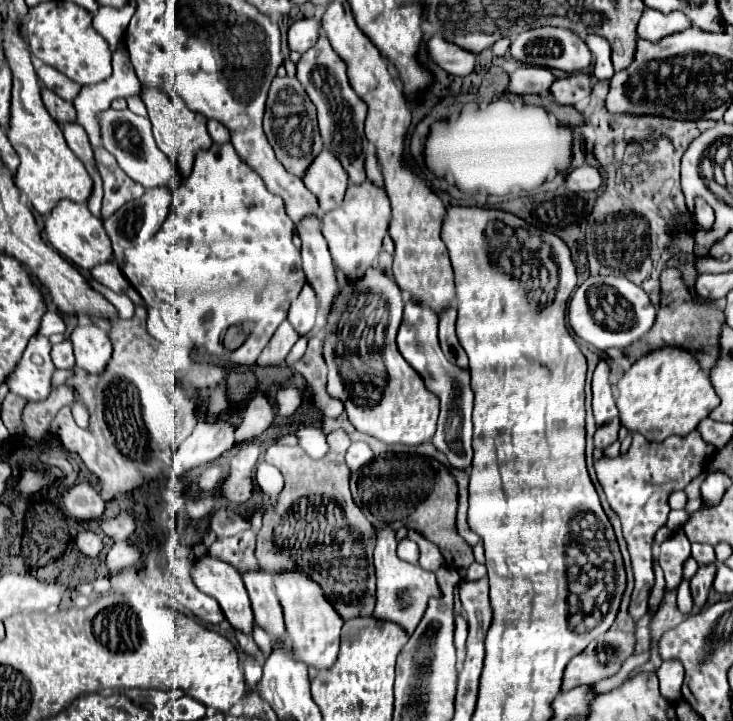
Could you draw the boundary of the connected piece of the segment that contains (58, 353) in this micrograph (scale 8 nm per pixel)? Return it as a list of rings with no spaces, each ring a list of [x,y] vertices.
[[[64,340],[56,346],[52,346],[52,360],[56,364],[56,368],[64,368],[64,370],[70,370],[76,366],[76,360],[74,360],[74,350],[72,350],[72,342],[70,340]]]

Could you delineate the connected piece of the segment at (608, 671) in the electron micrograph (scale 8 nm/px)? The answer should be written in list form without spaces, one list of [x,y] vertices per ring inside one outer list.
[[[616,628],[608,630],[604,636],[590,642],[582,654],[570,660],[564,672],[562,692],[614,676],[624,660],[634,654],[634,646],[634,632],[620,632]]]

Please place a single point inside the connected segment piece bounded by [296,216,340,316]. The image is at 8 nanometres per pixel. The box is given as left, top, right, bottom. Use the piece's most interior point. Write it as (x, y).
(318, 266)

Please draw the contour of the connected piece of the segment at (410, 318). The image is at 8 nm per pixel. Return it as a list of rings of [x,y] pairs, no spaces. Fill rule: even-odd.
[[[410,298],[404,306],[404,320],[398,332],[398,350],[406,358],[406,362],[422,376],[426,388],[440,398],[440,418],[438,430],[432,438],[432,444],[446,452],[450,464],[454,468],[468,468],[472,464],[472,400],[474,394],[470,390],[470,370],[458,368],[442,354],[438,346],[438,316],[430,312],[430,308],[418,308],[418,304],[410,304]]]

